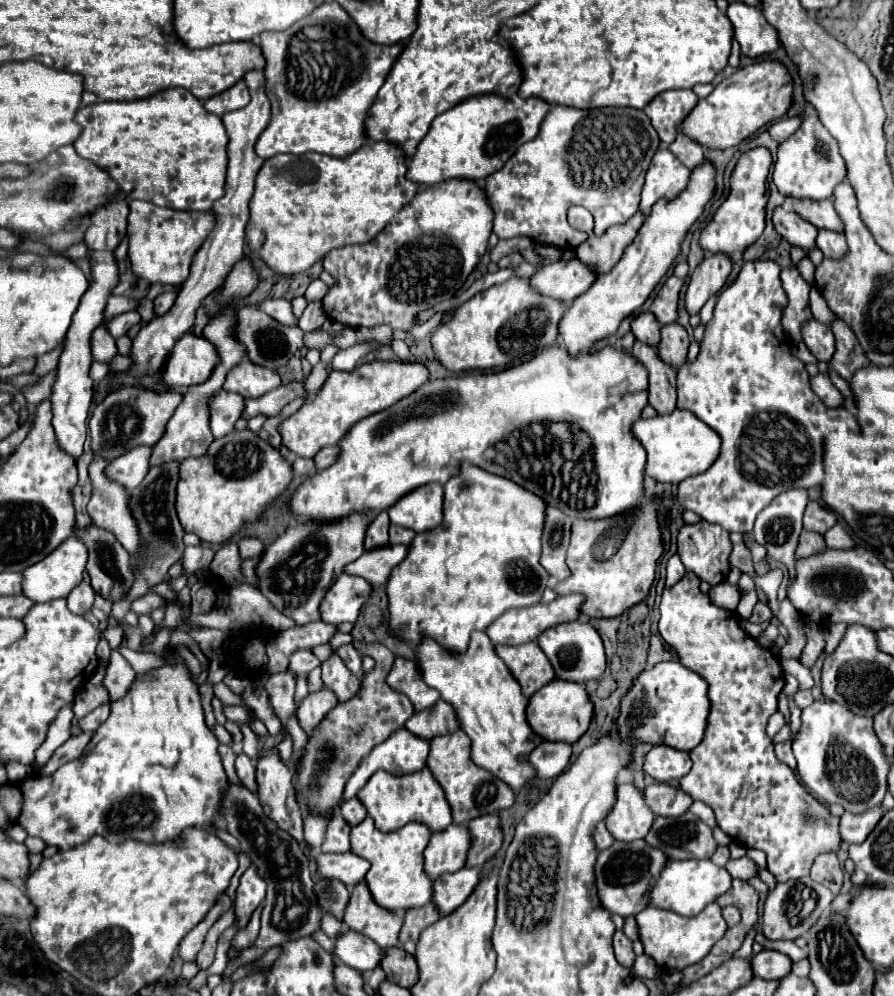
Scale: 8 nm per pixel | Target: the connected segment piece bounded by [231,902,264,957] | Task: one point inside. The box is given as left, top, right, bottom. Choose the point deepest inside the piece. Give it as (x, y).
(244, 938)

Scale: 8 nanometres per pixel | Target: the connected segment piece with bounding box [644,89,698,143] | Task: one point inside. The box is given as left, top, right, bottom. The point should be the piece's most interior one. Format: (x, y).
(666, 110)

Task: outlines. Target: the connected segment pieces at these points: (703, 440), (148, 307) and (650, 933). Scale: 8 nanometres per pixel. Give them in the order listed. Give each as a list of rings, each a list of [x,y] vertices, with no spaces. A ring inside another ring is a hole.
[[[674,409],[666,415],[656,415],[652,419],[638,419],[632,425],[632,435],[642,443],[648,453],[646,473],[660,483],[680,483],[686,477],[704,473],[720,455],[720,437],[714,429],[702,423],[692,411]]]
[[[142,299],[142,301],[140,301],[138,313],[142,315],[142,321],[144,321],[144,323],[150,323],[150,321],[156,317],[156,313],[154,313],[154,305],[152,305],[152,301],[148,301],[148,299]]]
[[[710,903],[700,915],[696,915],[692,919],[684,919],[682,915],[672,915],[670,911],[664,911],[658,907],[646,907],[644,913],[636,915],[638,935],[640,935],[640,941],[644,945],[644,953],[650,955],[660,969],[662,967],[684,969],[688,965],[698,963],[700,959],[704,959],[710,953],[712,945],[728,929],[720,911],[722,909],[718,903]]]

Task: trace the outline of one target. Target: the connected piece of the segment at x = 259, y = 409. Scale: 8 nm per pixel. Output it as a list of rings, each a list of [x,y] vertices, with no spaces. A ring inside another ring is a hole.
[[[288,383],[288,385],[280,385],[272,391],[268,391],[266,395],[262,395],[258,399],[246,399],[242,419],[252,419],[256,415],[276,417],[276,415],[280,415],[280,409],[284,405],[288,405],[290,401],[294,401],[300,395],[304,395],[304,383]]]

